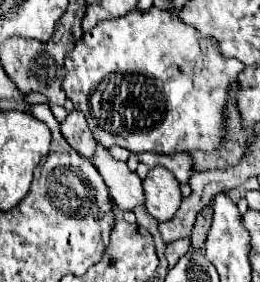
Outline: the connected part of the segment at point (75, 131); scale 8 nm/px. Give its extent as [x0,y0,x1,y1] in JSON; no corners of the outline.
[61,110,97,160]

